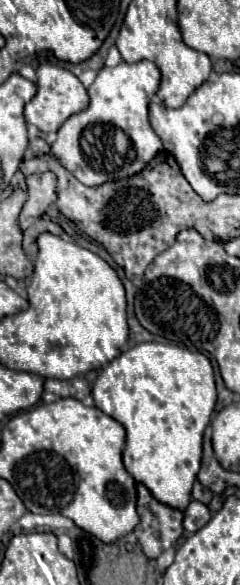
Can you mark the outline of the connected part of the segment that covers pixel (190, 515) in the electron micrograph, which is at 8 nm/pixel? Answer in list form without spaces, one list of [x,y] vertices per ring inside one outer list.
[[[190,501],[190,505],[184,511],[184,529],[188,533],[194,533],[196,529],[200,529],[200,525],[204,525],[204,521],[208,521],[210,511],[204,503],[200,501]]]

